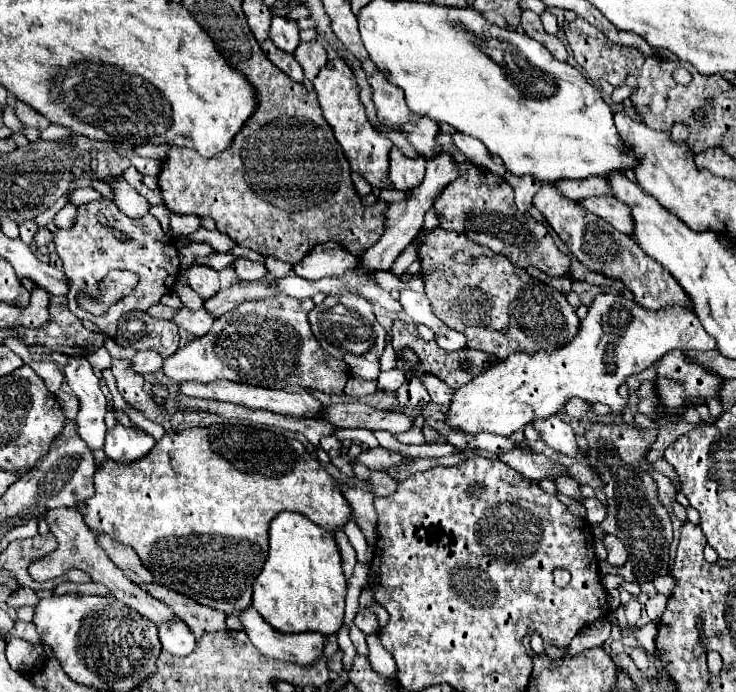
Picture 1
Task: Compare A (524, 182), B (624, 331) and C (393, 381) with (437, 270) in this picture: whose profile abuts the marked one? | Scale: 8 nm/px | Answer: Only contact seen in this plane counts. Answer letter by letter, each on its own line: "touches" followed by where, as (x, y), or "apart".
A: apart
B: touches (541, 350)
C: apart

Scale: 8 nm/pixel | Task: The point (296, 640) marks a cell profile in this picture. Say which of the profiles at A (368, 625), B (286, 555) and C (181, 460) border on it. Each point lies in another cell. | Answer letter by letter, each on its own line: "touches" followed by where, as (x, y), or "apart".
A: apart
B: touches (283, 631)
C: touches (243, 608)

